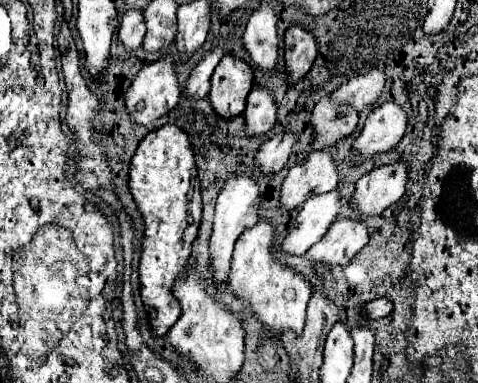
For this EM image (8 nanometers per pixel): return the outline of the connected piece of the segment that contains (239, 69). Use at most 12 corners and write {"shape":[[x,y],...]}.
{"shape":[[225,55],[209,101],[221,117],[245,111],[253,69]]}

